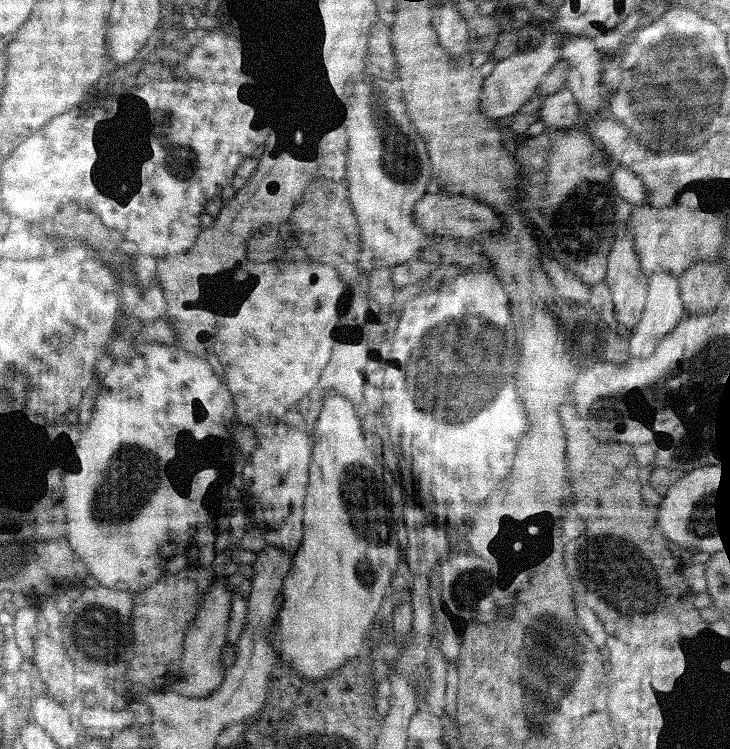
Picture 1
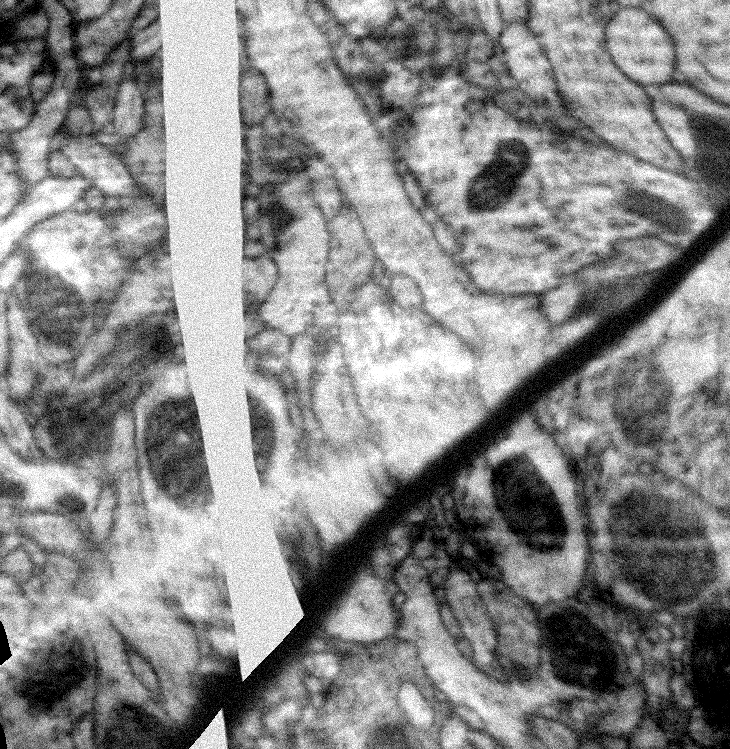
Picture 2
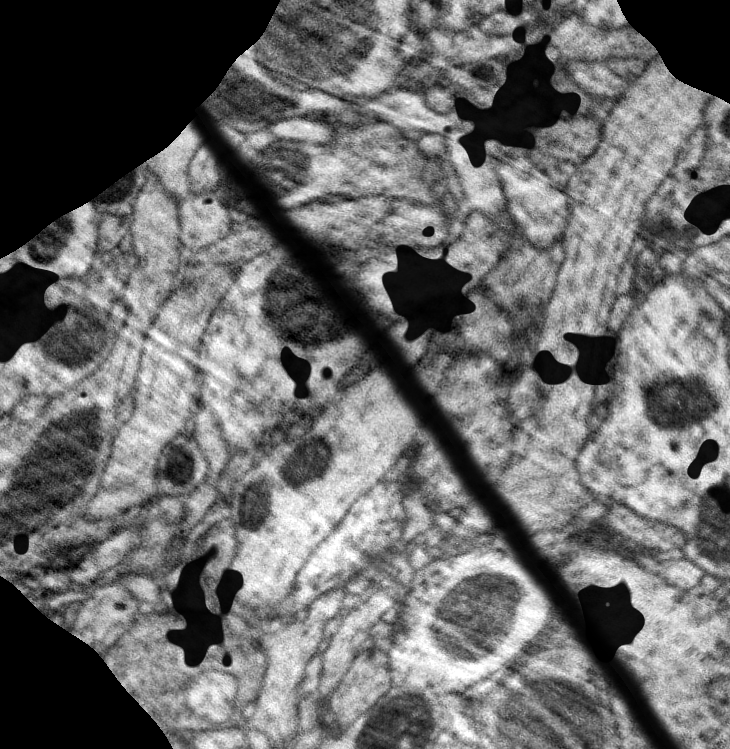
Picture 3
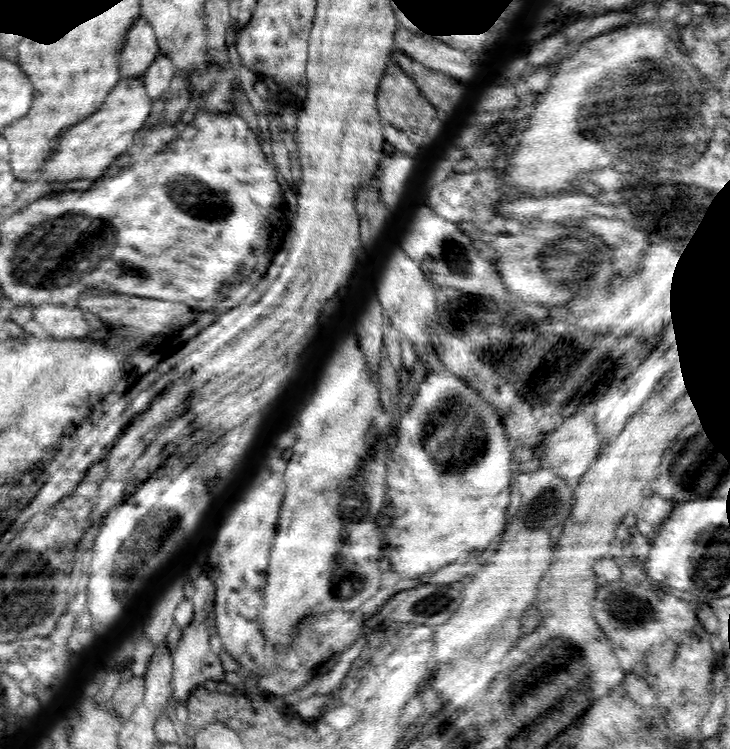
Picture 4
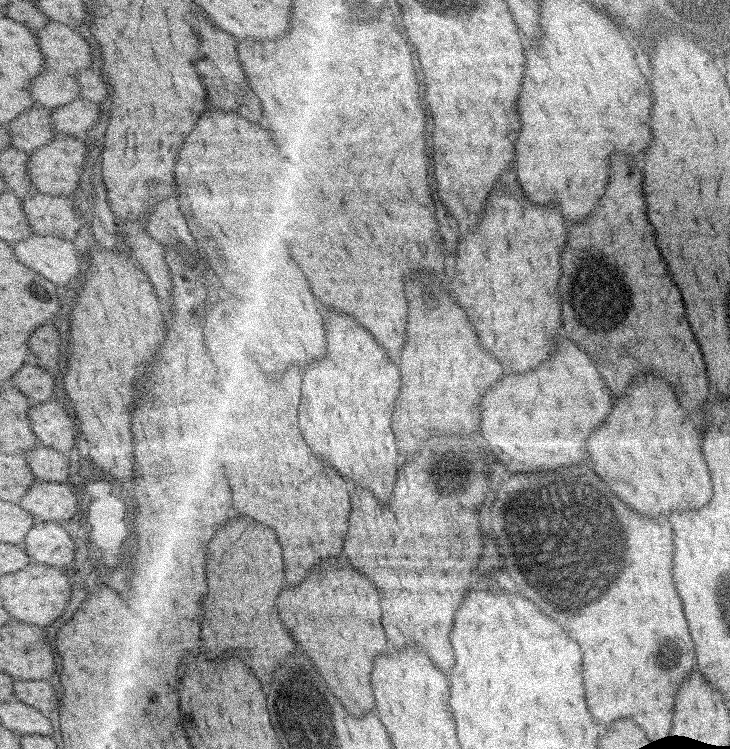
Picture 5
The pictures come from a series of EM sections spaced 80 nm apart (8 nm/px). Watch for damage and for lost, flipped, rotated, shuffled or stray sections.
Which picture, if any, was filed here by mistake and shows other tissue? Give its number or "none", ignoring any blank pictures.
5

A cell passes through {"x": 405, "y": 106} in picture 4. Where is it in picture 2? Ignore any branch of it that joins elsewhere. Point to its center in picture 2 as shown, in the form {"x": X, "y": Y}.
{"x": 251, "y": 95}

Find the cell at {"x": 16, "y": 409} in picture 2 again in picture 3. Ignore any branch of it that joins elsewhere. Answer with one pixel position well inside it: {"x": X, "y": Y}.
{"x": 202, "y": 174}

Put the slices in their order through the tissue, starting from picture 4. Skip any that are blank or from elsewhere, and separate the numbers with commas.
4, 3, 2, 1

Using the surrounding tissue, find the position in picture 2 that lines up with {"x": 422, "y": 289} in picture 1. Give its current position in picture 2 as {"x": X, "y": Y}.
{"x": 271, "y": 351}

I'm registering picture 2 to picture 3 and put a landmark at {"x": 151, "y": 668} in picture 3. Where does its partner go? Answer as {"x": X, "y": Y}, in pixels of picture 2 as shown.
{"x": 368, "y": 744}

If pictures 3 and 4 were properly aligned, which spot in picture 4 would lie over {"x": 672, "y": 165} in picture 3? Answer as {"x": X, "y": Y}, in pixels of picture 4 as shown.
{"x": 310, "y": 30}

